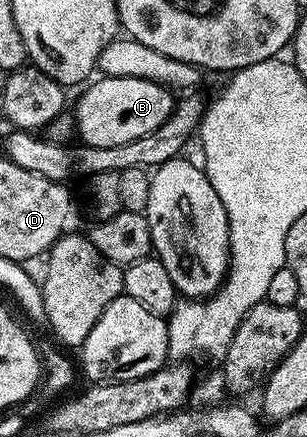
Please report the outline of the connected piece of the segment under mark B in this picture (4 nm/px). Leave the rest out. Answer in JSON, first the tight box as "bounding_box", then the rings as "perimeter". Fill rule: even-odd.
{"bounding_box":[74,75,173,146],"perimeter":[[[101,75],[99,79],[93,79],[83,89],[85,92],[81,94],[76,108],[74,107],[76,131],[79,139],[85,144],[122,146],[126,142],[134,142],[142,138],[142,134],[150,134],[150,130],[158,130],[158,126],[162,126],[162,122],[166,122],[166,118],[172,112],[173,93],[158,82],[133,76],[114,78]]]}

